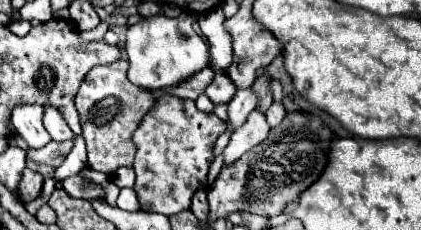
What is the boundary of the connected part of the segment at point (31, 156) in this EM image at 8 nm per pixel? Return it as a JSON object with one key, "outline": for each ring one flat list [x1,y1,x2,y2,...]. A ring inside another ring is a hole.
{"outline":[[49,142,43,150,27,150,27,160,35,164,49,164,53,168,59,168,73,148,73,142]]}

